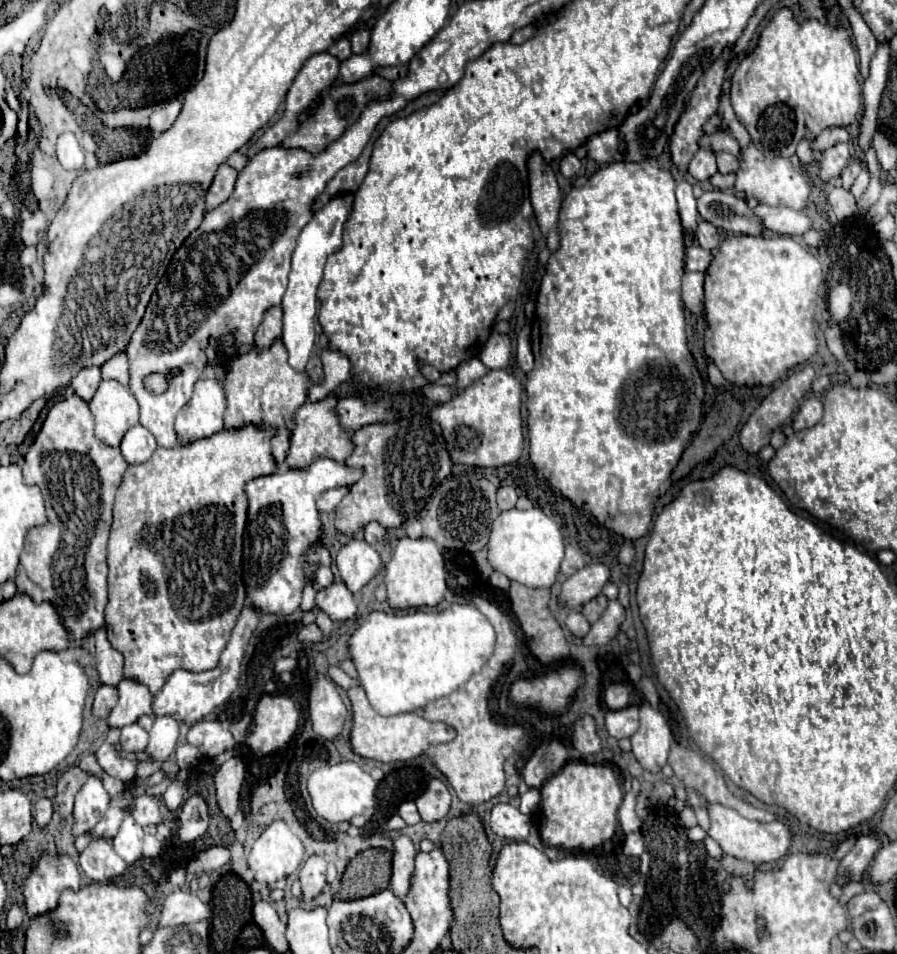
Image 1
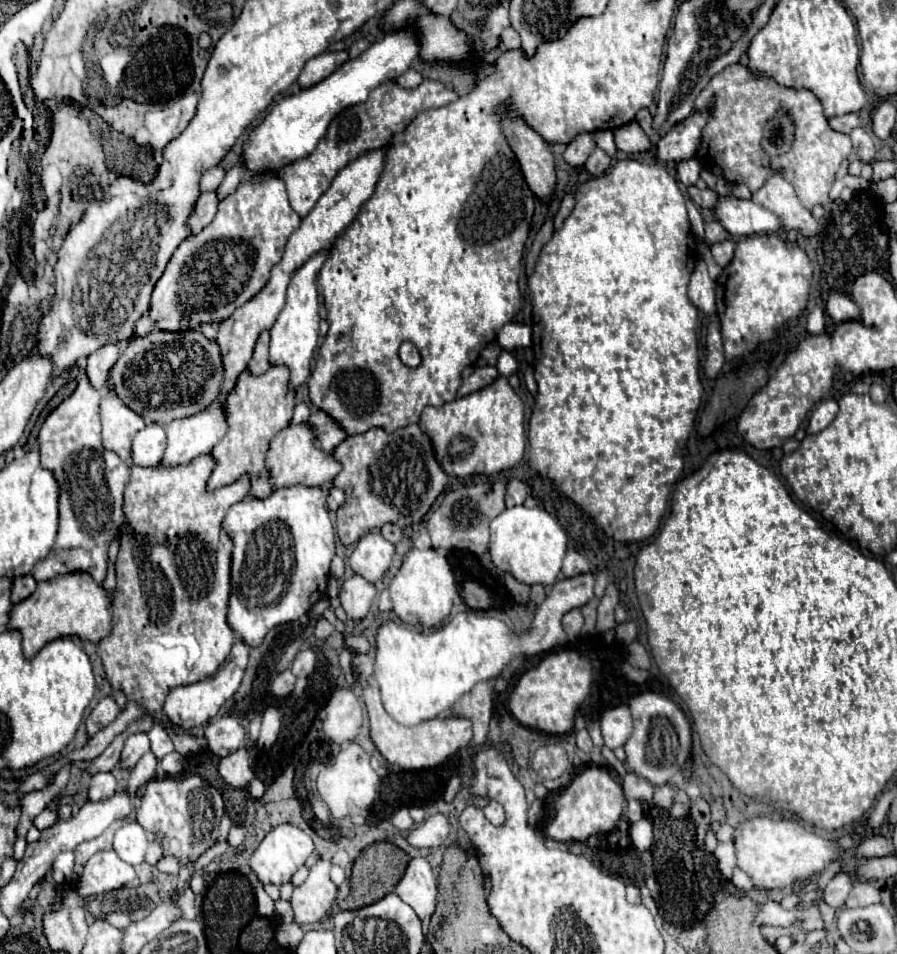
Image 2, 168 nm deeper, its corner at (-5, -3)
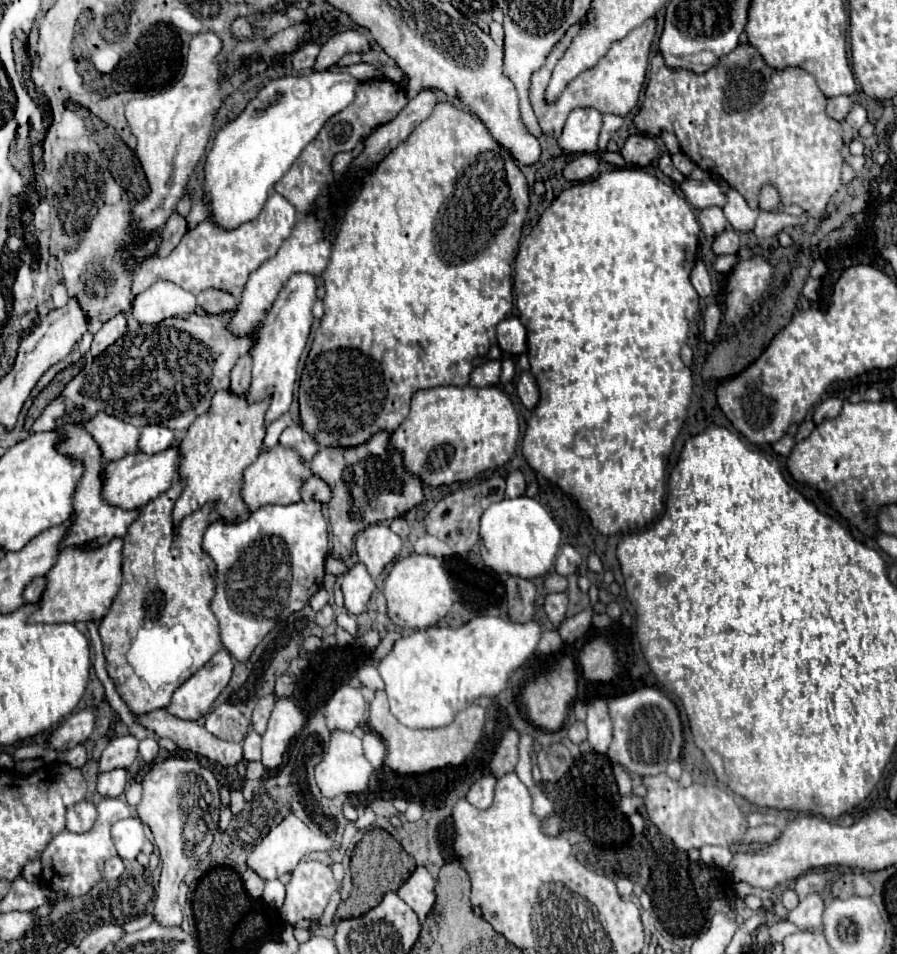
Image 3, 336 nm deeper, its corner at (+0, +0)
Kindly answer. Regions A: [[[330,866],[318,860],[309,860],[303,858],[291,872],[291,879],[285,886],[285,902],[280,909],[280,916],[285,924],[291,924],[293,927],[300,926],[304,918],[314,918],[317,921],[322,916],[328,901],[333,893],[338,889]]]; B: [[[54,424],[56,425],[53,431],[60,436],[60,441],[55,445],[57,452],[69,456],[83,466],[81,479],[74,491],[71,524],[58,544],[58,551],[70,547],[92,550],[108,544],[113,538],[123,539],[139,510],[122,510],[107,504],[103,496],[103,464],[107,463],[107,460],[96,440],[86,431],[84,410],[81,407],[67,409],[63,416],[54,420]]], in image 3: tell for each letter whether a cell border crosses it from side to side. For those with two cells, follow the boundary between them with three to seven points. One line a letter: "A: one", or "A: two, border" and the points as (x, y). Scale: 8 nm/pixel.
A: one
B: one

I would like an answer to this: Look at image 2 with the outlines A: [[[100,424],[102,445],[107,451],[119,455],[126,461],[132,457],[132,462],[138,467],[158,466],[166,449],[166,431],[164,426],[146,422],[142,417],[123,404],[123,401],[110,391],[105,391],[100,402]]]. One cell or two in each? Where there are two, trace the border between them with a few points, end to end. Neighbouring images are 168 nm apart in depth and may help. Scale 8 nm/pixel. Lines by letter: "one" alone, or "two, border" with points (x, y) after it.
A: two, border (147, 423), (132, 439), (132, 456)

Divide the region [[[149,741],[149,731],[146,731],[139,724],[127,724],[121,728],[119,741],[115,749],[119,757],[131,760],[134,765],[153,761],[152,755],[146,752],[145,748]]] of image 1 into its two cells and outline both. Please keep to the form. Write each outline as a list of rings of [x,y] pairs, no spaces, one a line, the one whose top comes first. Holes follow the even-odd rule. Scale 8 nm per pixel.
[[[127,724],[121,728],[120,738],[118,743],[127,752],[139,752],[146,748],[149,741],[149,731],[146,731],[139,724]]]
[[[118,742],[115,744],[115,749],[117,751],[117,754],[119,754],[119,757],[122,757],[126,760],[131,760],[131,762],[134,762],[134,765],[153,761],[152,755],[146,752],[145,749],[139,752],[127,752]]]

